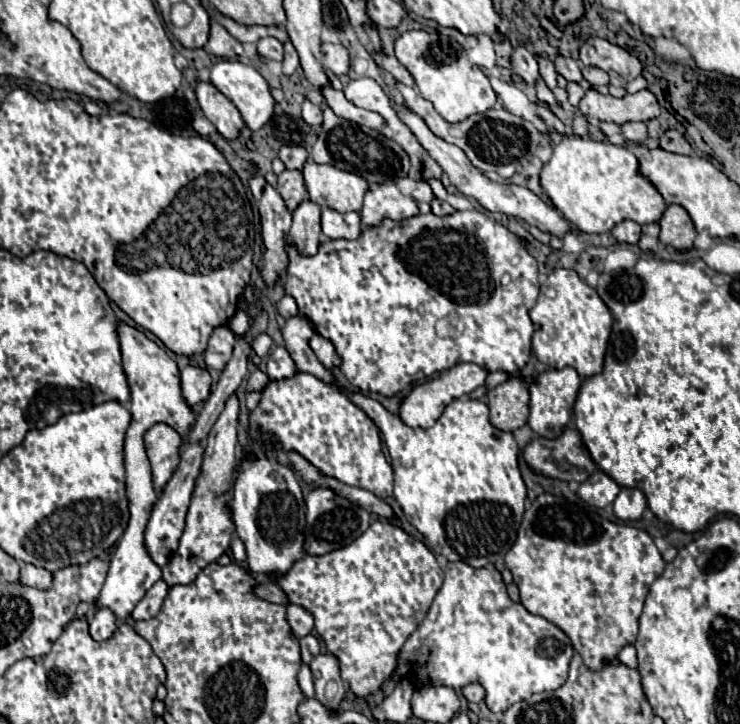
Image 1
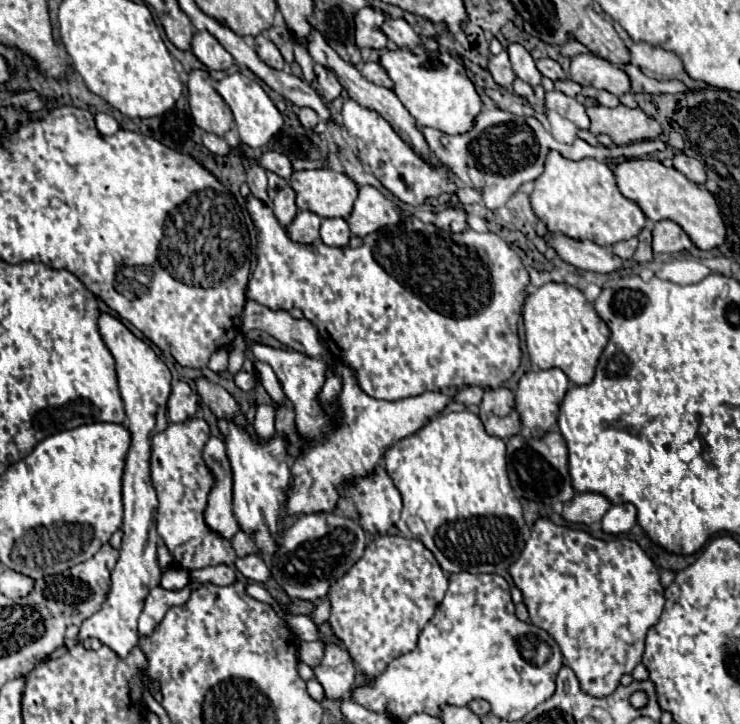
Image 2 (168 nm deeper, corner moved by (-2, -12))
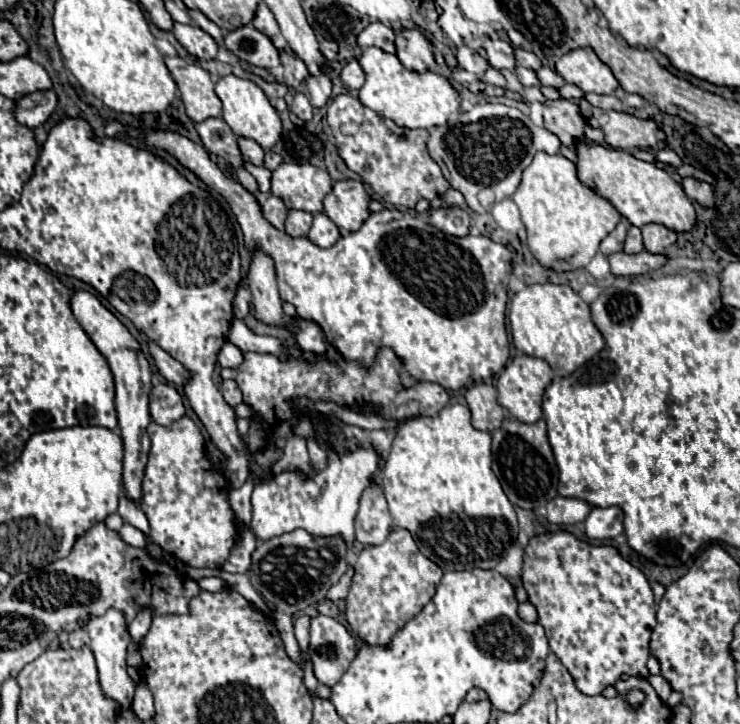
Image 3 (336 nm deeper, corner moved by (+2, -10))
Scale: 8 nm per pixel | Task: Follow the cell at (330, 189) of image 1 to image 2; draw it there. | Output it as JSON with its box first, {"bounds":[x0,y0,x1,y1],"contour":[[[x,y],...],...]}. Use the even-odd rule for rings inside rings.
{"bounds":[289,168,359,218],"contour":[[[327,168],[295,172],[295,176],[291,178],[289,184],[297,192],[297,208],[311,210],[311,212],[319,214],[321,218],[349,218],[353,212],[357,194],[359,194],[359,186],[347,174],[339,174],[339,172],[333,172]]]}

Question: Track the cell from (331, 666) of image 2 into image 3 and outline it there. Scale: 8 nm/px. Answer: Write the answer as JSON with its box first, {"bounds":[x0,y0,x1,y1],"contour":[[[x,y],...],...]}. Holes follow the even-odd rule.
{"bounds":[309,616,357,686],"contour":[[[317,616],[311,620],[309,658],[315,678],[325,686],[335,686],[347,672],[357,652],[355,636],[335,618]]]}

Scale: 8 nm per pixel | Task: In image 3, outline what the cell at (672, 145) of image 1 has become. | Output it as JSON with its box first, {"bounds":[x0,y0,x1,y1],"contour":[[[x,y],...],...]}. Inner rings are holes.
{"bounds":[683,178,715,208],"contour":[[[683,178],[683,190],[693,202],[701,204],[703,208],[713,208],[715,206],[713,188],[707,182],[699,182],[695,178]]]}

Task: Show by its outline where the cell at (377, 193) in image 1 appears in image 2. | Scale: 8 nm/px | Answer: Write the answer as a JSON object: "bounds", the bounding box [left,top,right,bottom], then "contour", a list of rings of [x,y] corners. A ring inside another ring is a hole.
{"bounds":[347,186,403,238],"contour":[[[361,186],[355,206],[353,206],[353,212],[347,222],[351,226],[351,232],[355,236],[363,238],[379,228],[395,226],[401,220],[403,220],[403,216],[399,214],[397,206],[391,204],[389,198],[385,198],[373,186]]]}

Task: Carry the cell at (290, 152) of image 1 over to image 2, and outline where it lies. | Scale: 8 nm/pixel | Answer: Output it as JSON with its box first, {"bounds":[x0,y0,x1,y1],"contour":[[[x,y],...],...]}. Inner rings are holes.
{"bounds":[259,152,293,180],"contour":[[[265,152],[259,162],[261,162],[261,166],[265,170],[271,170],[271,172],[279,174],[285,180],[291,180],[291,176],[293,176],[293,164],[291,164],[291,160],[287,156],[279,154],[279,152]]]}

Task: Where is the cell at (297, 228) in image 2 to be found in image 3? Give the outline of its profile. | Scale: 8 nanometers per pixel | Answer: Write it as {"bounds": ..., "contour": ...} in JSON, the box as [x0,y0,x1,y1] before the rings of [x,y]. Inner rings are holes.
{"bounds":[285,210,313,238],"contour":[[[291,210],[287,214],[287,220],[285,220],[285,232],[291,236],[291,238],[299,238],[299,236],[305,236],[311,228],[311,220],[313,216],[309,212],[303,212],[303,210]]]}

